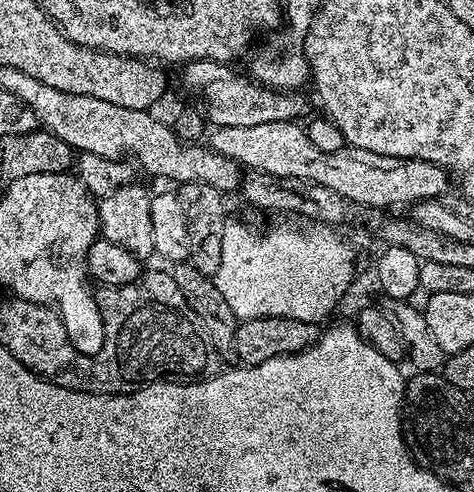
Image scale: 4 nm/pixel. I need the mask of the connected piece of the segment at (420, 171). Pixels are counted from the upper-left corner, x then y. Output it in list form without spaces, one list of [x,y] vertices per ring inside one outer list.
[[[299,122],[253,124],[249,128],[216,126],[210,132],[211,149],[221,152],[221,156],[229,156],[248,171],[321,184],[333,188],[333,192],[360,208],[368,206],[371,212],[387,212],[392,209],[390,206],[410,208],[430,198],[442,199],[447,190],[449,174],[444,167],[416,158],[381,156],[381,152],[369,152],[353,145],[341,152],[321,152]]]

